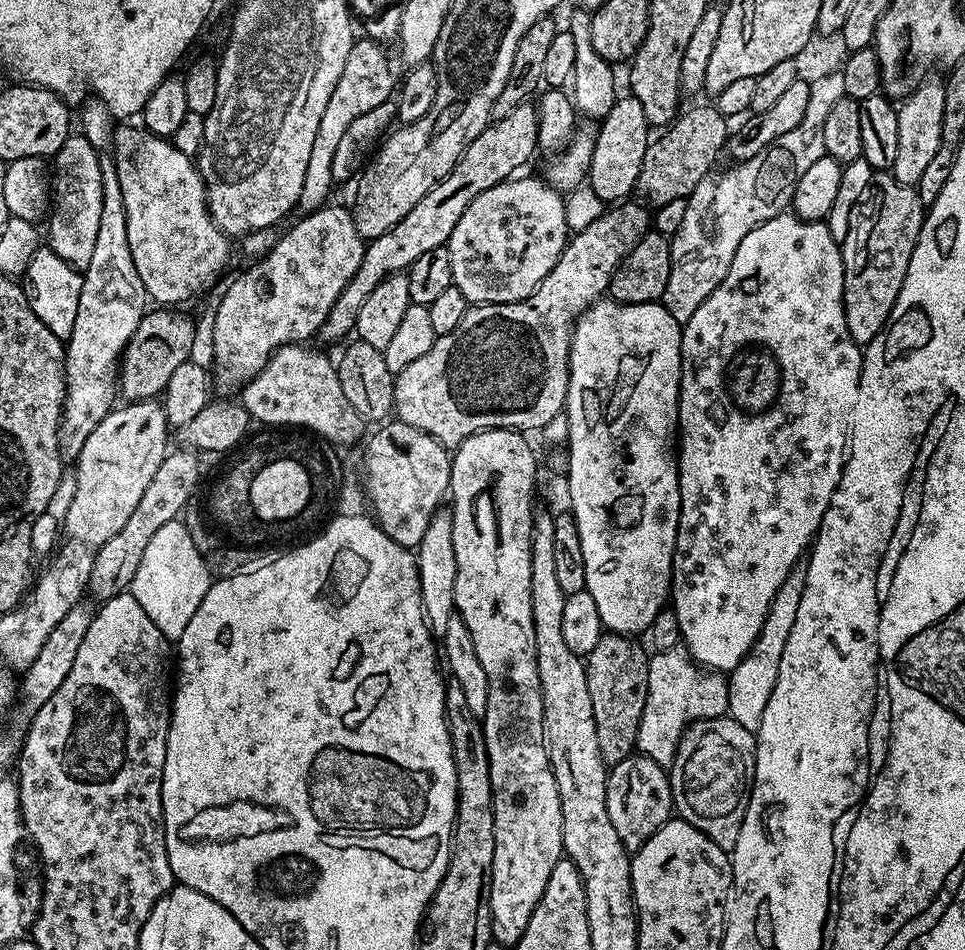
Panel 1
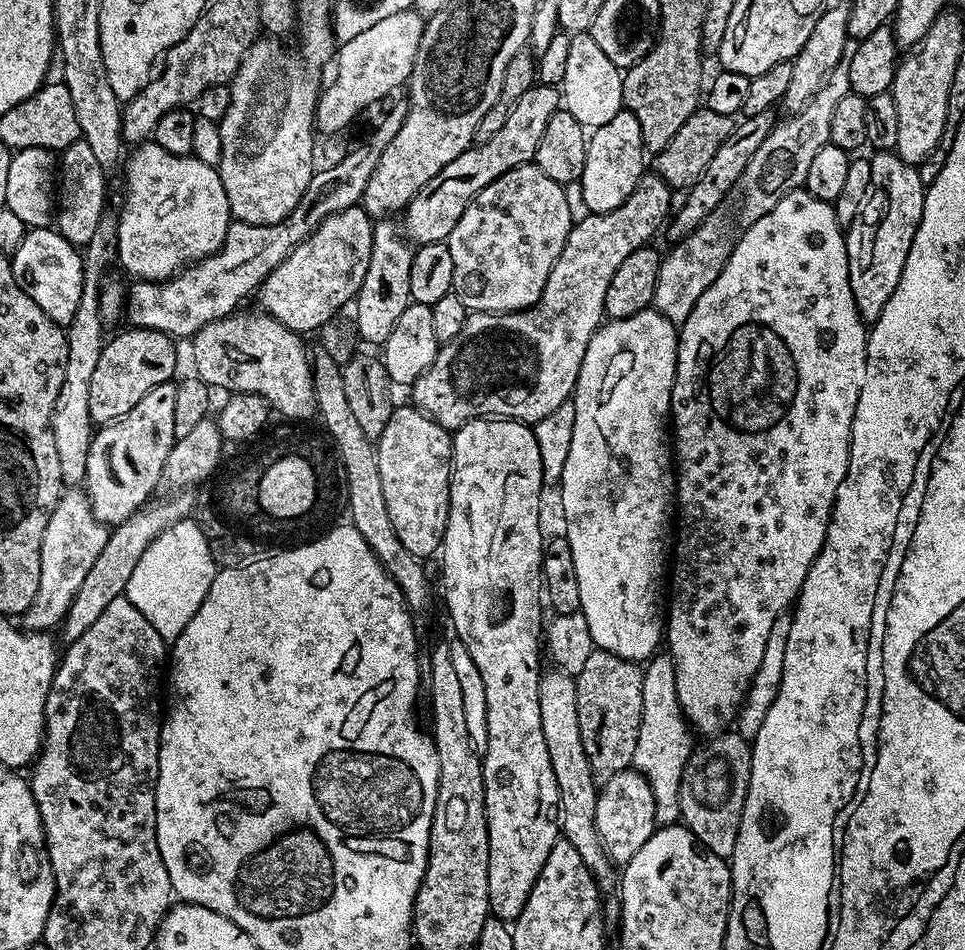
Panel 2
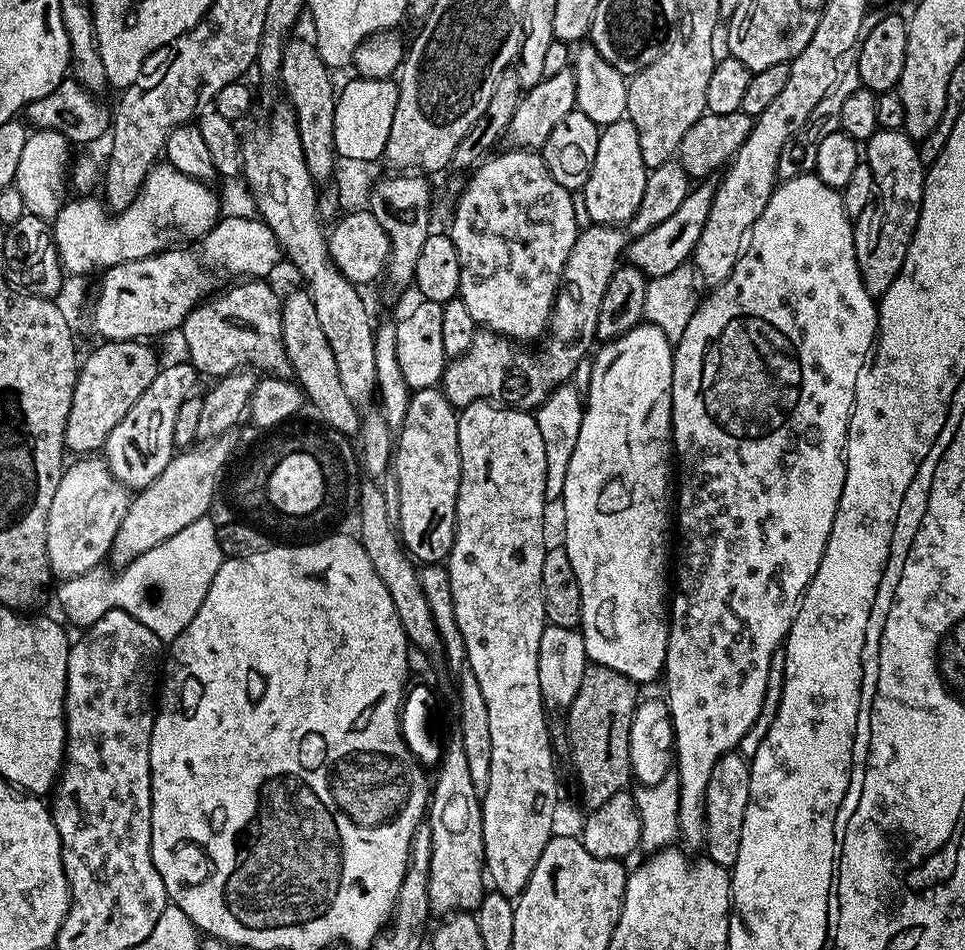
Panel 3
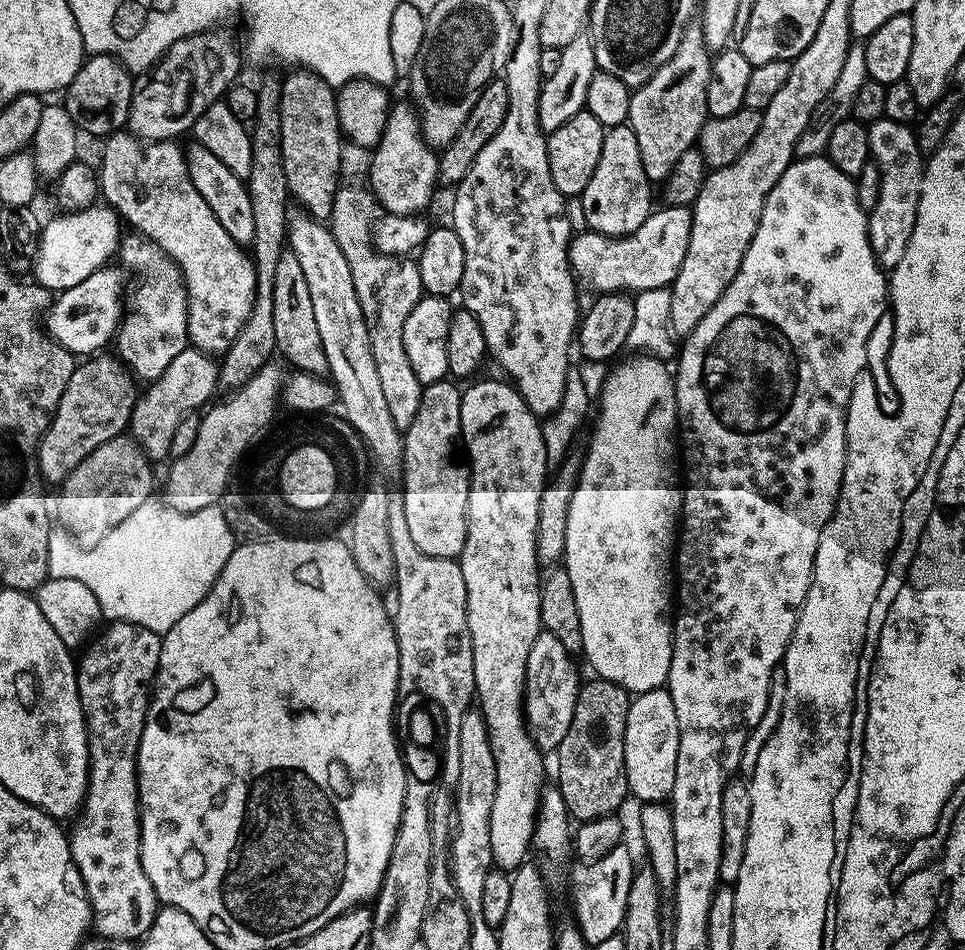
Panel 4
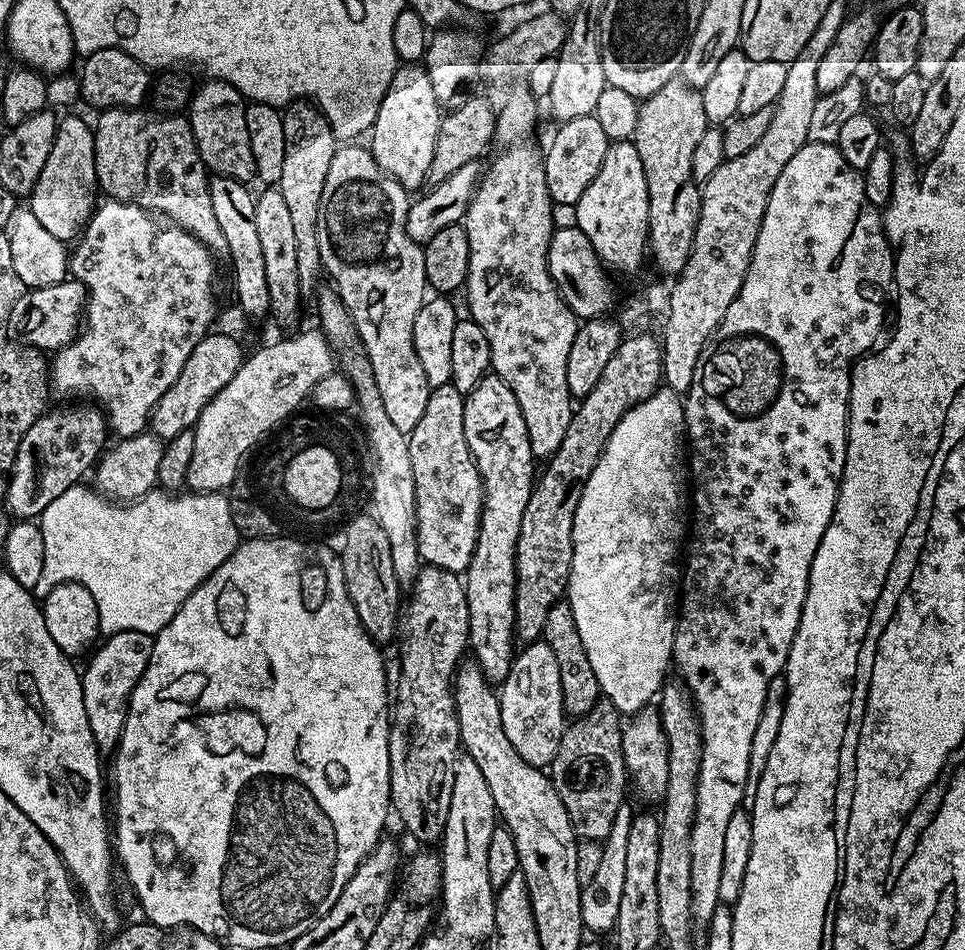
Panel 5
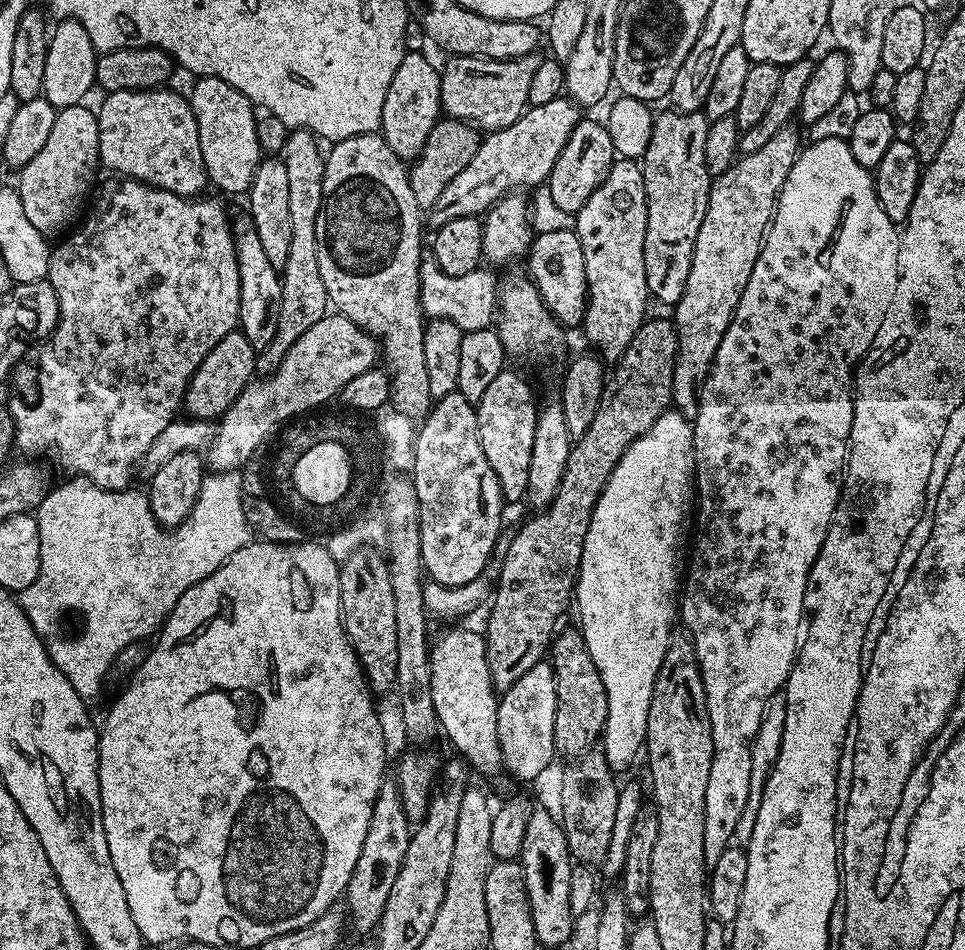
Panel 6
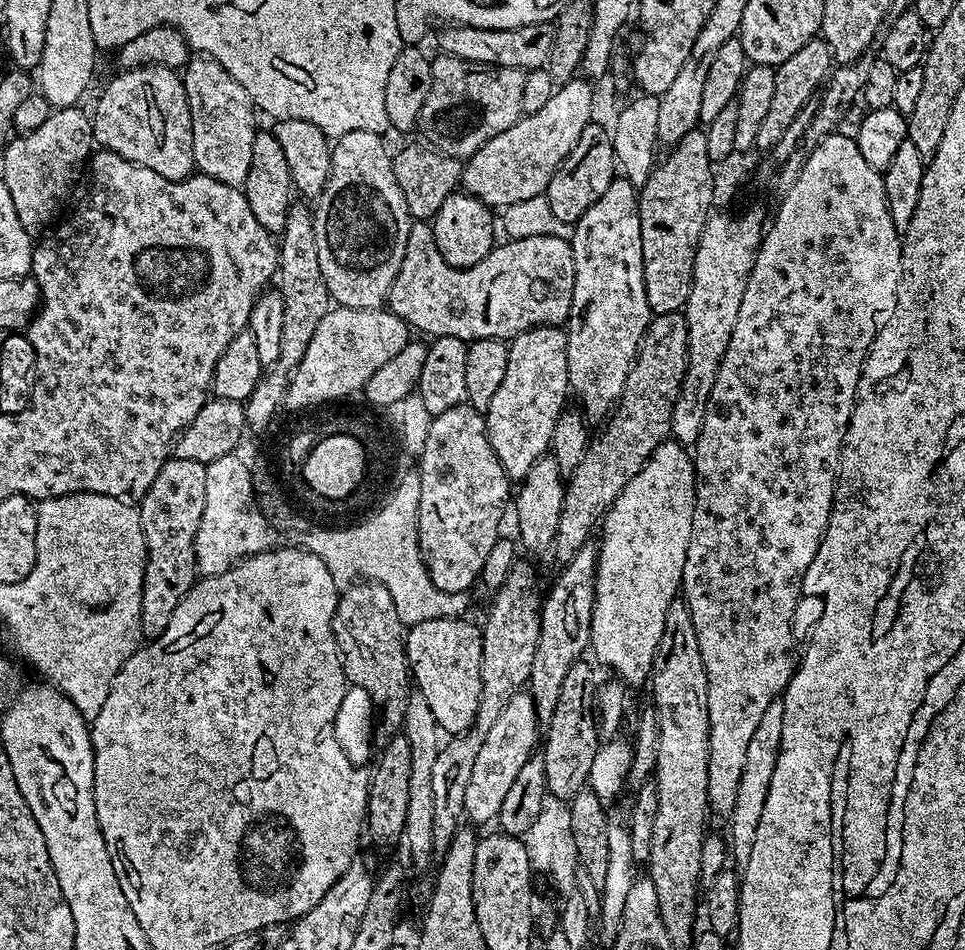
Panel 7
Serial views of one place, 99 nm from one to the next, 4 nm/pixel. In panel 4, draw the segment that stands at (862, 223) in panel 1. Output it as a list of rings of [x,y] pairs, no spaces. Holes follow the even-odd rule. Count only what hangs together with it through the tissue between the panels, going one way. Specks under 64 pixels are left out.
[[[885,118],[867,125],[867,130],[870,160],[878,166],[882,178],[878,202],[868,212],[870,246],[880,267],[891,270],[898,266],[898,262],[902,262],[902,254],[906,254],[906,242],[910,242],[910,234],[914,234],[926,158],[918,150],[915,131],[907,124]]]

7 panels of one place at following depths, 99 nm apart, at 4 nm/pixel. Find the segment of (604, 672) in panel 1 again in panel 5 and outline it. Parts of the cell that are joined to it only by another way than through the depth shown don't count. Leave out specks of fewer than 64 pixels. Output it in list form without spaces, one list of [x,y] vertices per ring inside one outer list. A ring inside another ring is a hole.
[[[607,702],[595,704],[585,716],[573,719],[565,727],[558,746],[558,754],[554,754],[552,759],[550,765],[552,785],[554,790],[558,790],[558,798],[562,798],[562,806],[566,806],[566,814],[570,814],[570,822],[580,840],[601,842],[607,840],[618,810],[625,807],[626,773],[623,760],[623,732],[622,716],[616,711],[616,705]]]

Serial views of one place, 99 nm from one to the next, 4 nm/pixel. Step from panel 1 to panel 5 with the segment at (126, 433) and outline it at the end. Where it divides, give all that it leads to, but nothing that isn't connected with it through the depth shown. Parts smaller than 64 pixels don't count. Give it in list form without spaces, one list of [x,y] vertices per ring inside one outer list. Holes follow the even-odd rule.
[[[215,332],[204,336],[202,342],[194,346],[194,354],[186,358],[186,366],[182,366],[182,374],[178,374],[174,386],[170,386],[170,390],[166,390],[162,398],[158,398],[150,421],[153,436],[167,442],[178,434],[189,431],[202,414],[202,410],[206,410],[208,403],[216,397],[218,390],[222,390],[222,386],[226,386],[226,382],[234,378],[234,374],[244,363],[246,352],[240,349],[239,342],[224,332]]]

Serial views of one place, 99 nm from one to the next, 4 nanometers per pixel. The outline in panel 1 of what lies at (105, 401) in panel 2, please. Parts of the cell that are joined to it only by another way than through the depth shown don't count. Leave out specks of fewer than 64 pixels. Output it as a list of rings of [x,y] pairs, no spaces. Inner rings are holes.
[[[176,310],[152,311],[145,311],[144,317],[138,322],[138,330],[134,330],[120,357],[118,392],[128,402],[159,397],[176,367],[182,366],[182,362],[193,355],[192,343],[196,340],[196,332],[192,329],[191,322],[186,317],[179,316]]]

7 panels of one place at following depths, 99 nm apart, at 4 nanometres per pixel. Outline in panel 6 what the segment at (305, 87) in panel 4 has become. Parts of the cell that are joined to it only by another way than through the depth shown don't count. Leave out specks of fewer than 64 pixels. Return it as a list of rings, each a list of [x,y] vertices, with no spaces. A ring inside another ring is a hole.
[[[307,128],[289,131],[282,159],[286,166],[290,186],[290,254],[286,254],[286,266],[280,272],[282,286],[282,310],[278,310],[278,327],[274,339],[257,355],[256,372],[270,374],[284,361],[290,346],[314,326],[323,316],[329,315],[330,303],[325,283],[322,282],[318,264],[318,214],[322,206],[325,157],[320,152],[317,137]]]

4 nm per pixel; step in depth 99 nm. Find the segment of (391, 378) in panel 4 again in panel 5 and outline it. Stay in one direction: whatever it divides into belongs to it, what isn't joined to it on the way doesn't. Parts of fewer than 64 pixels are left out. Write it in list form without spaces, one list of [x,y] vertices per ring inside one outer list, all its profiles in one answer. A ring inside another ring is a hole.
[[[360,144],[341,145],[330,162],[329,173],[323,186],[320,203],[319,254],[323,271],[332,278],[331,283],[343,300],[351,320],[359,332],[360,344],[366,350],[374,373],[382,406],[390,422],[405,435],[418,426],[429,401],[431,388],[414,348],[414,321],[418,310],[428,296],[425,254],[423,247],[414,242],[408,232],[409,191],[393,176],[386,175],[371,149]]]

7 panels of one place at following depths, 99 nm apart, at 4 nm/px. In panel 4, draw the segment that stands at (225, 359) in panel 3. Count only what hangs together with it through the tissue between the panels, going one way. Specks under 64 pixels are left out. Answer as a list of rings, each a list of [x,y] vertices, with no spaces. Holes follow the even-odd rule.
[[[121,130],[112,133],[103,141],[104,153],[100,156],[100,168],[98,164],[98,192],[102,197],[103,203],[116,211],[117,217],[122,218],[128,224],[133,224],[135,231],[141,236],[146,236],[153,240],[166,255],[173,260],[180,268],[180,273],[184,276],[184,289],[188,291],[188,342],[191,347],[196,348],[199,352],[207,352],[209,356],[216,358],[227,352],[229,346],[234,342],[234,338],[238,338],[238,334],[242,330],[242,326],[246,326],[246,318],[250,318],[250,310],[254,306],[254,296],[256,294],[256,265],[249,253],[245,251],[241,245],[234,242],[234,238],[230,238],[230,234],[226,234],[226,230],[222,230],[222,222],[218,222],[218,218],[214,218],[214,210],[210,210],[210,206],[206,206],[206,201],[202,198],[202,194],[198,194],[198,190],[194,190],[194,182],[190,182],[190,174],[188,173],[188,163],[184,157],[185,149],[179,148],[176,140],[158,140],[155,142],[141,142],[137,137],[129,134],[127,131]]]

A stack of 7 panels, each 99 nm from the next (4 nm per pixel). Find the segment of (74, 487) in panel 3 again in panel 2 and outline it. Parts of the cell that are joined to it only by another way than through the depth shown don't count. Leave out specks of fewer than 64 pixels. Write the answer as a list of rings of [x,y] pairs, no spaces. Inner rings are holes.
[[[68,490],[61,495],[42,534],[42,578],[38,578],[38,594],[34,594],[34,602],[22,617],[25,629],[48,632],[63,621],[78,594],[78,586],[82,586],[82,578],[86,578],[90,566],[94,566],[94,558],[102,554],[108,533],[109,529],[92,512],[92,502],[83,491]]]

